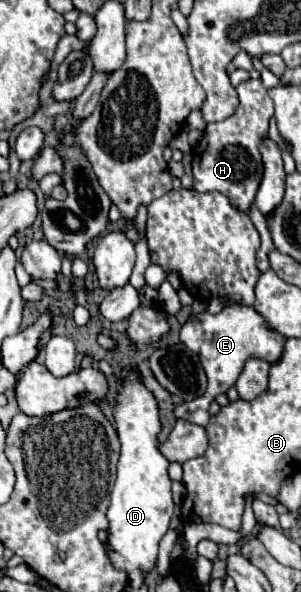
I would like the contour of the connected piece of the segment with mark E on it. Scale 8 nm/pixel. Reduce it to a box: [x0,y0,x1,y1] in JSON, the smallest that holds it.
[175,303,285,427]

